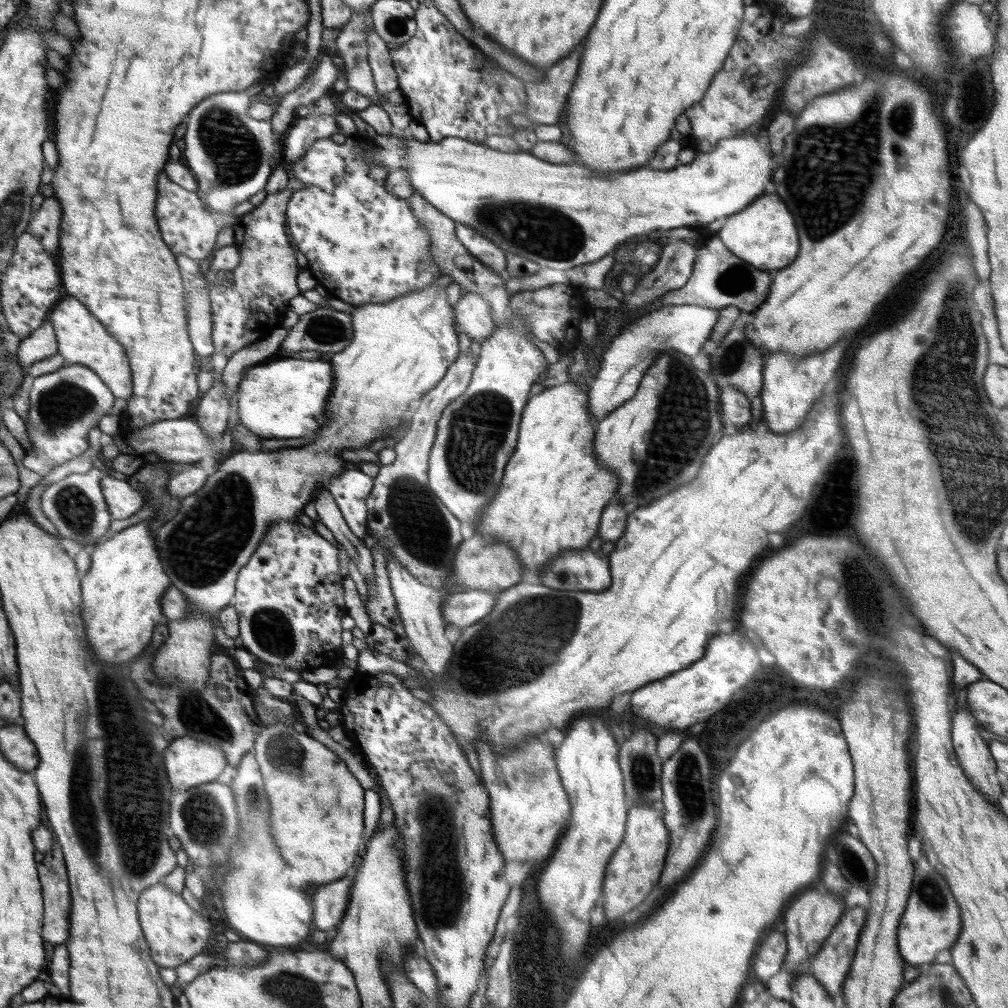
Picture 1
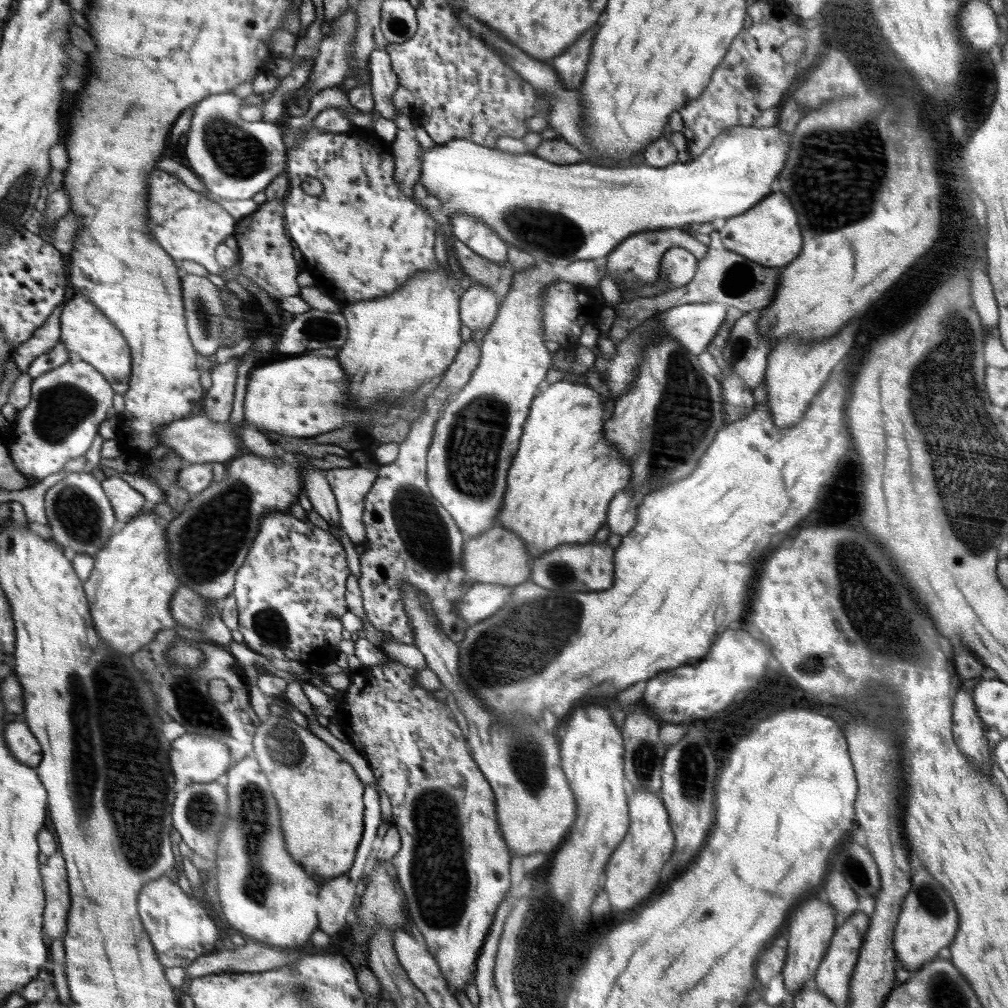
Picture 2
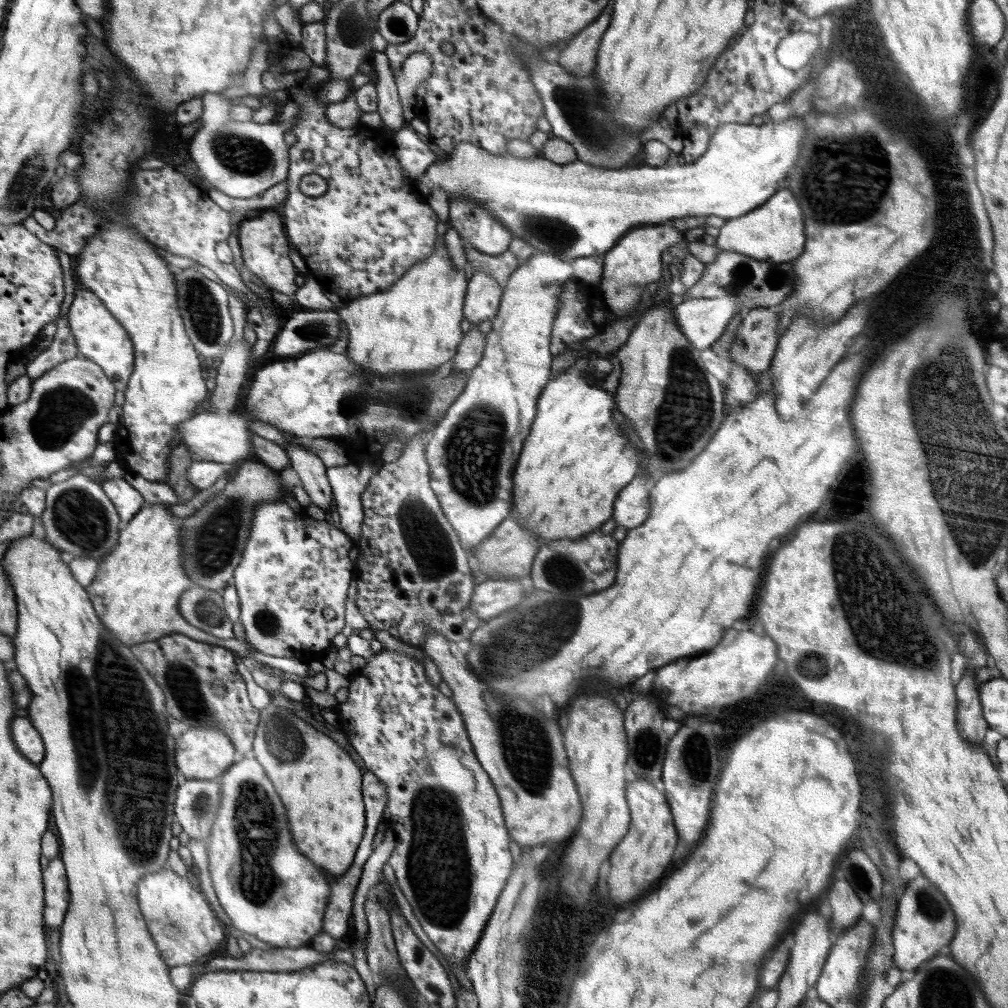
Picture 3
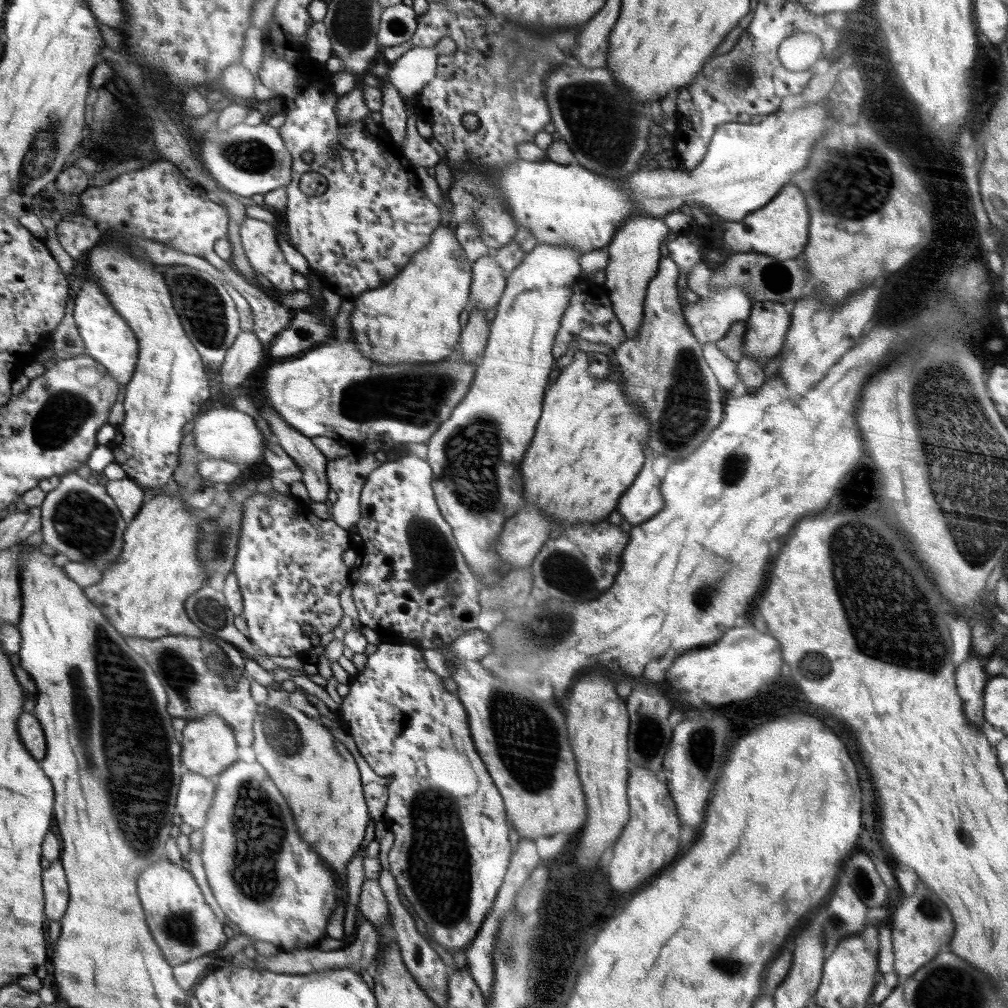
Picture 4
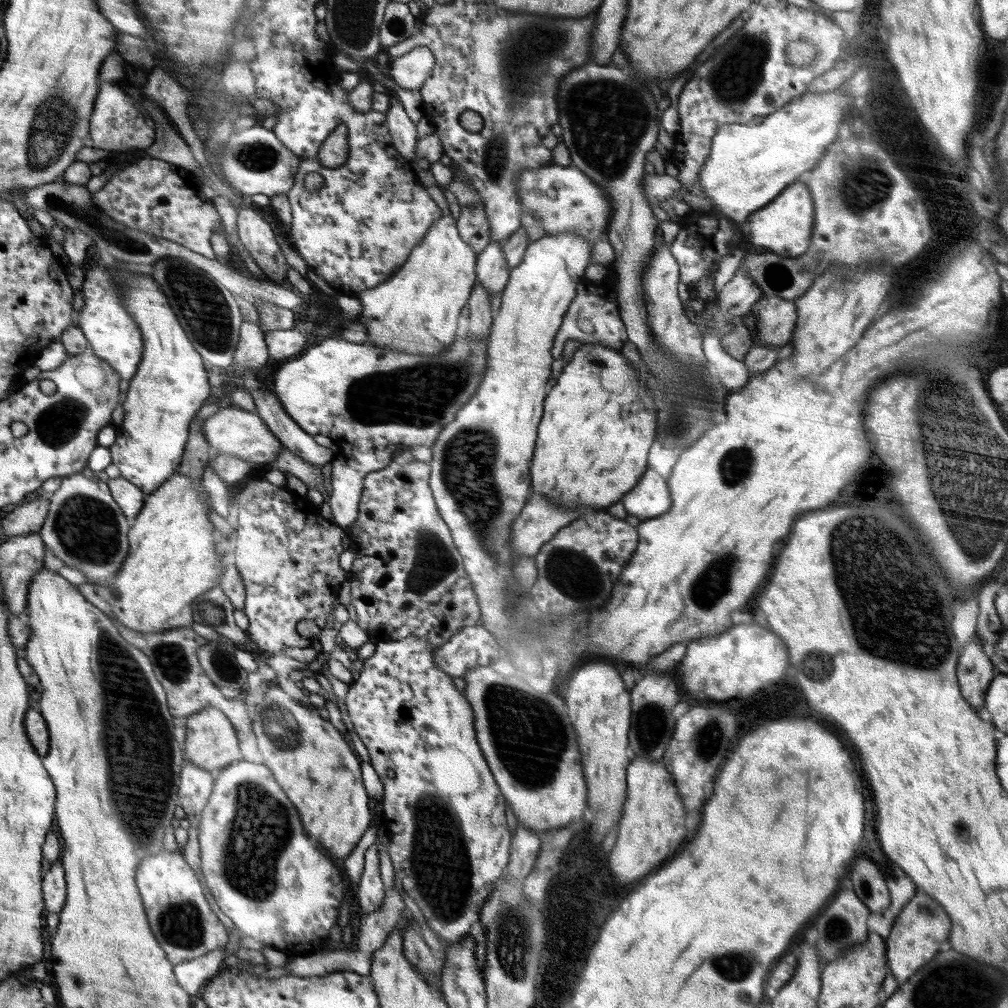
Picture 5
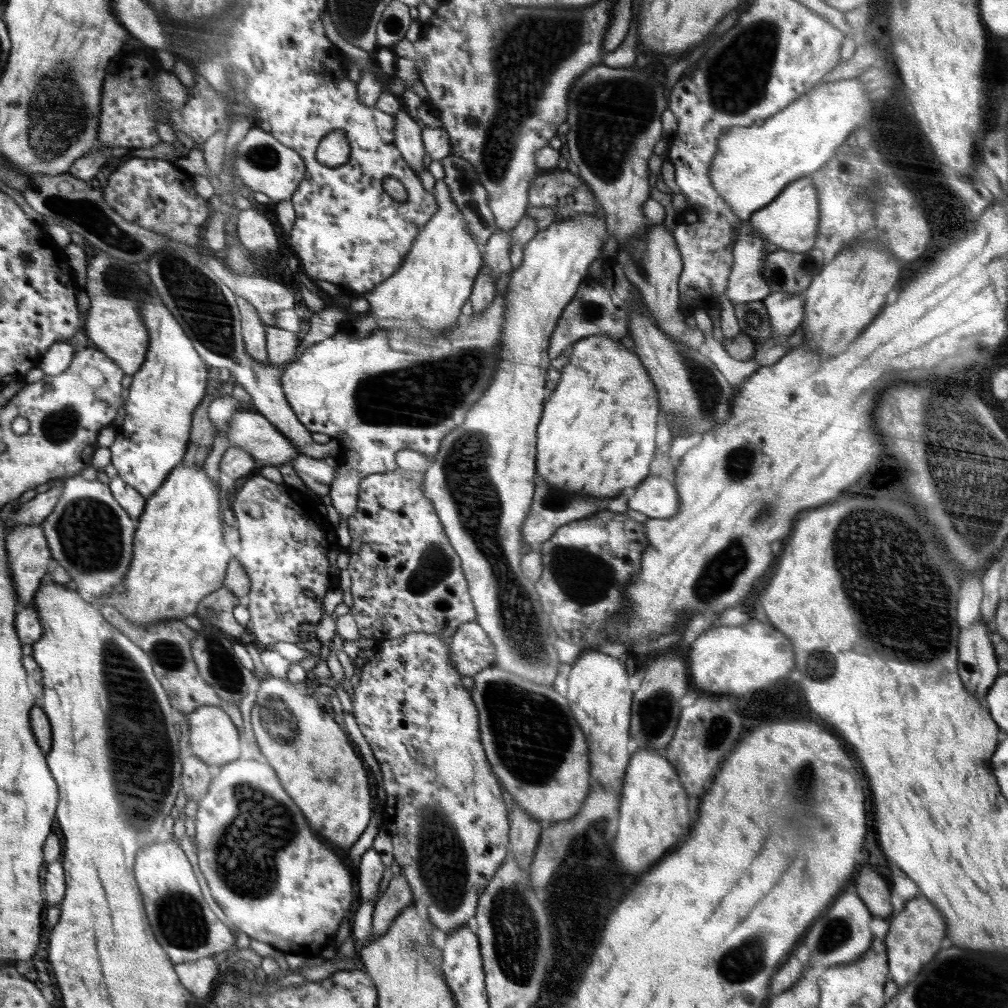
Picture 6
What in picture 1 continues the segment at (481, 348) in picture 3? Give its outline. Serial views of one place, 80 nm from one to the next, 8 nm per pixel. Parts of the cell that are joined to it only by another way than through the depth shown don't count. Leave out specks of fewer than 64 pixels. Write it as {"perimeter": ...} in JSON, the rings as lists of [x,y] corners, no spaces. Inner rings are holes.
{"perimeter":[[[468,351],[453,362],[438,386],[421,398],[419,407],[412,413],[410,428],[393,442],[396,460],[393,464],[380,466],[379,473],[374,477],[374,486],[365,500],[367,530],[377,540],[377,545],[372,548],[373,586],[368,586],[368,605],[365,609],[372,622],[390,628],[402,638],[406,637],[405,629],[400,622],[400,611],[397,610],[388,573],[390,557],[396,557],[418,582],[442,591],[445,594],[442,608],[445,600],[452,595],[449,578],[454,573],[455,554],[463,541],[460,534],[462,524],[430,488],[429,455],[441,415],[468,389],[475,366],[472,351]]]}

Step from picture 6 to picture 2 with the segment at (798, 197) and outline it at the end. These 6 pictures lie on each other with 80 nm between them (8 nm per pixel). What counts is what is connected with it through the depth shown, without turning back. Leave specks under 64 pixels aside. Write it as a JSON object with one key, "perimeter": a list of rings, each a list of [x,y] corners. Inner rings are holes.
{"perimeter":[[[770,194],[763,198],[750,210],[727,219],[721,230],[717,230],[722,244],[732,252],[749,258],[762,266],[784,267],[792,262],[802,250],[802,233],[798,224],[798,216],[790,204],[790,200],[782,194]]]}

